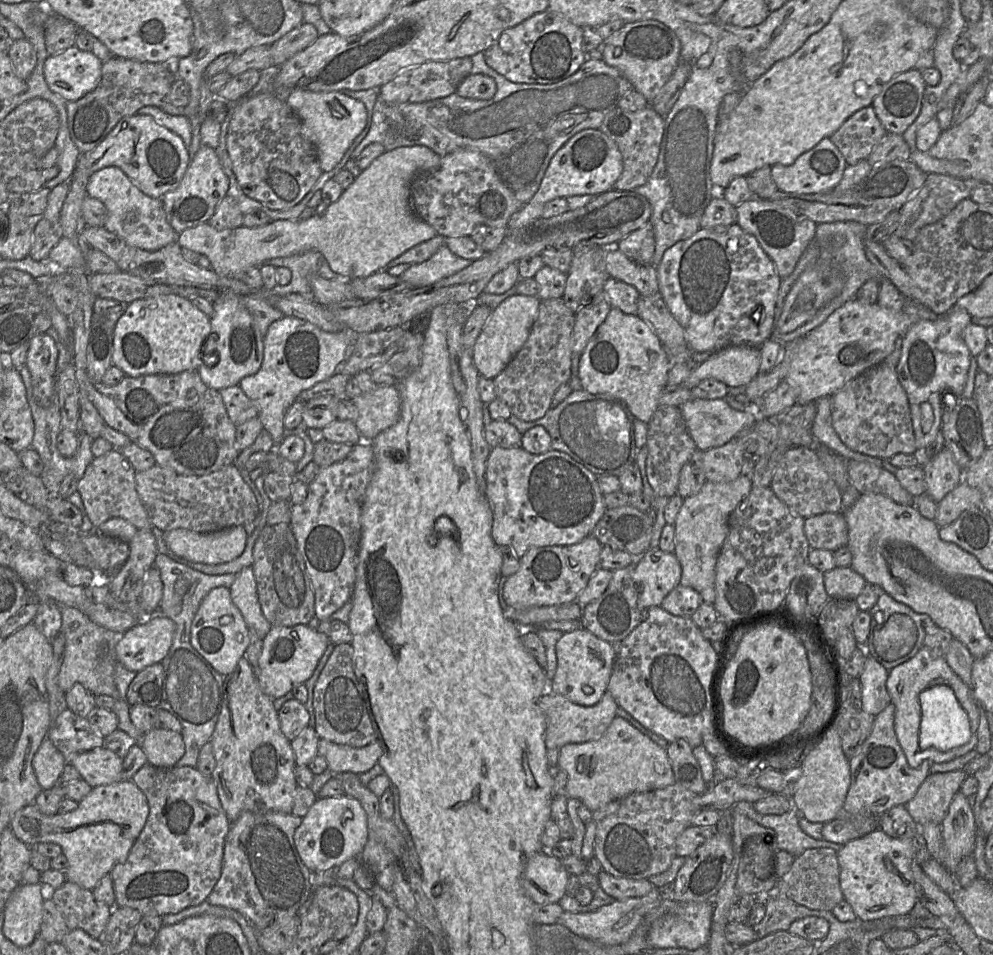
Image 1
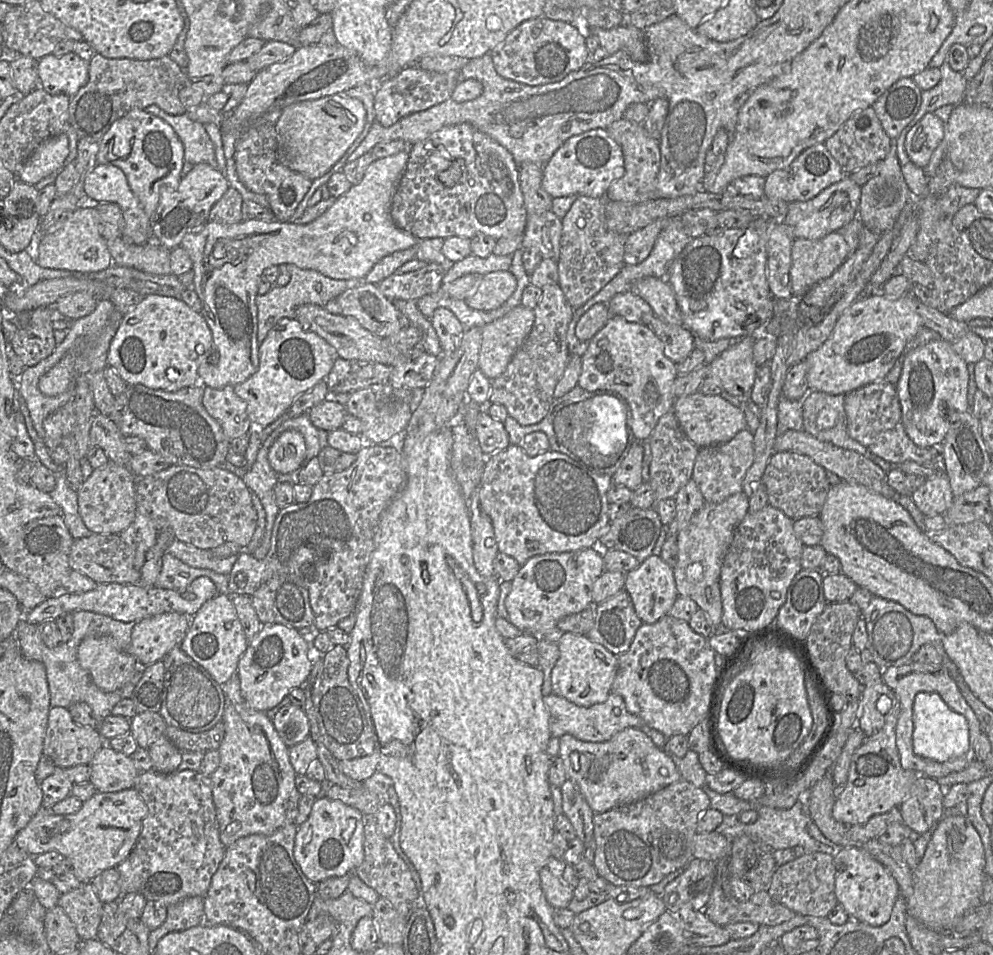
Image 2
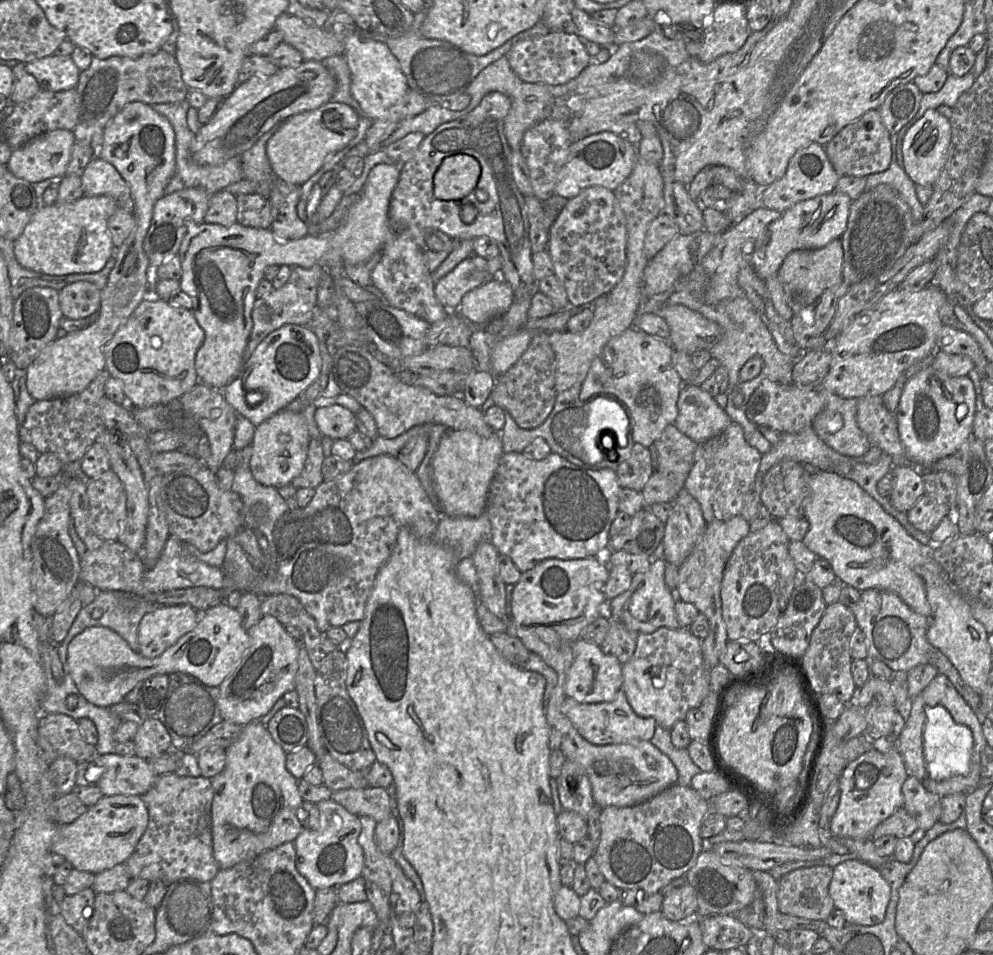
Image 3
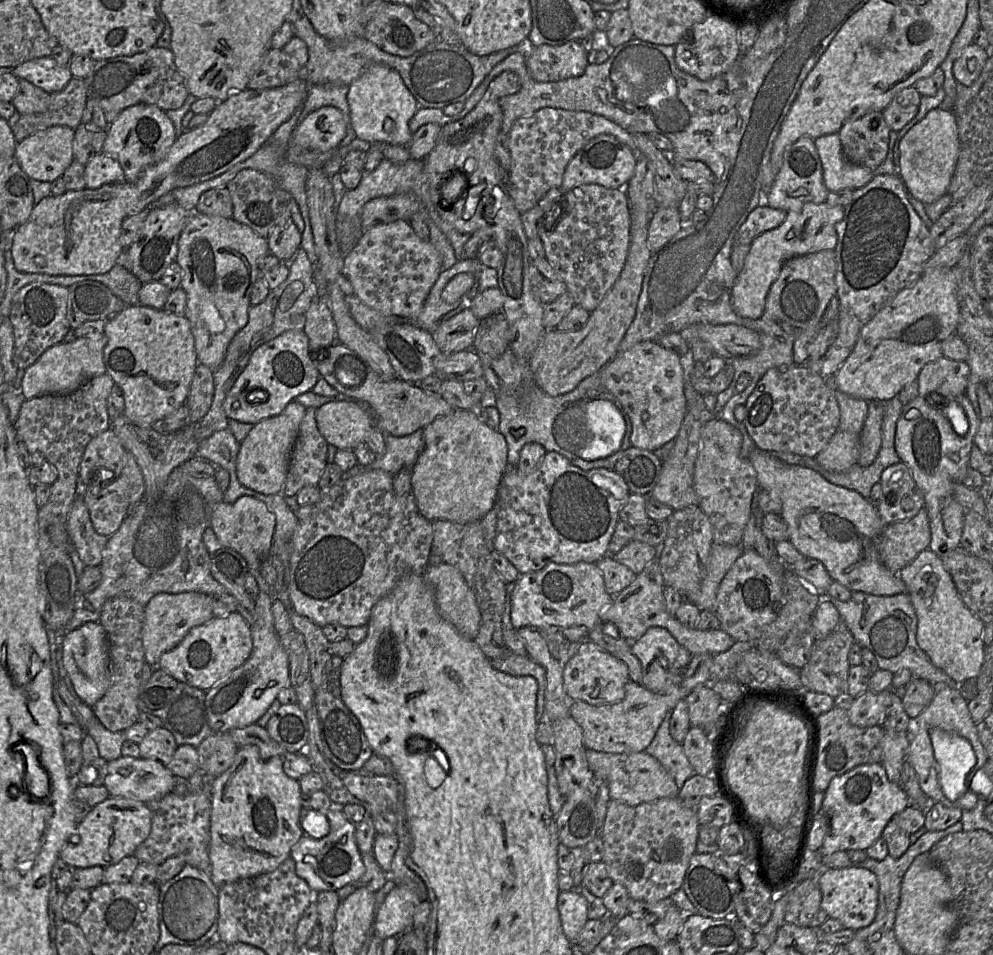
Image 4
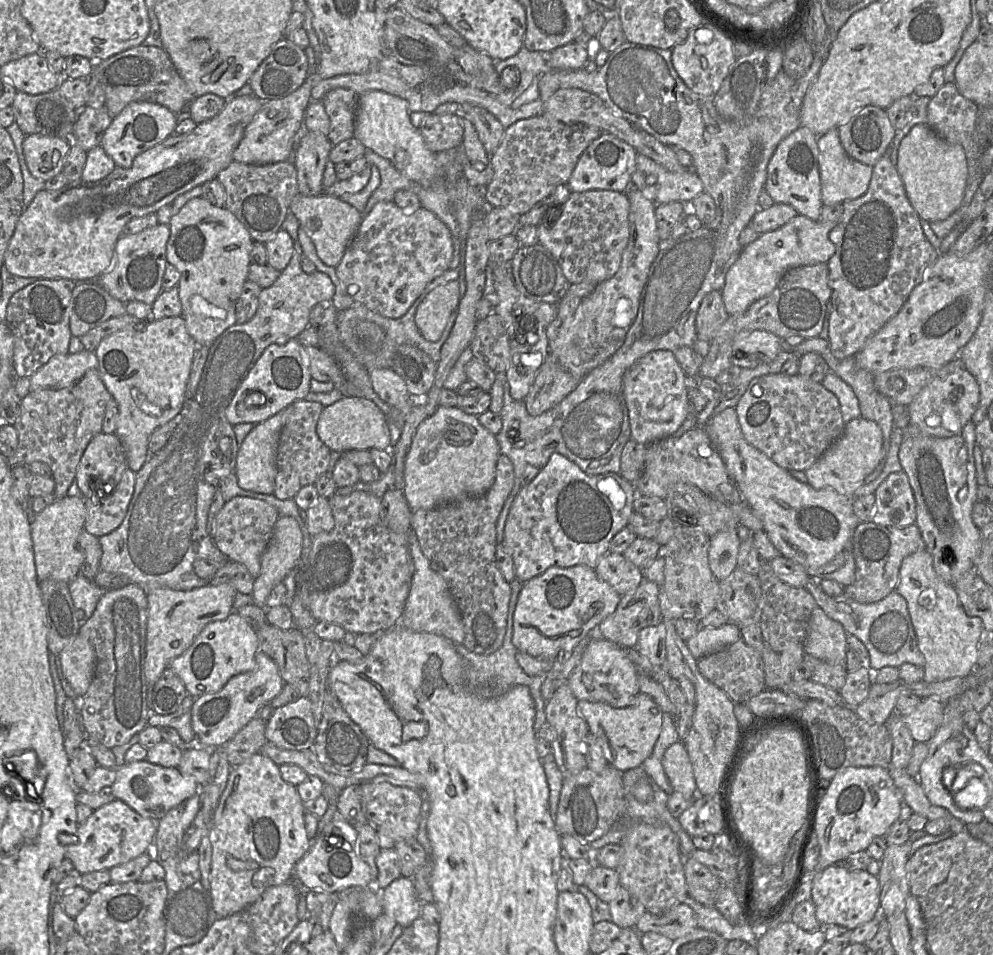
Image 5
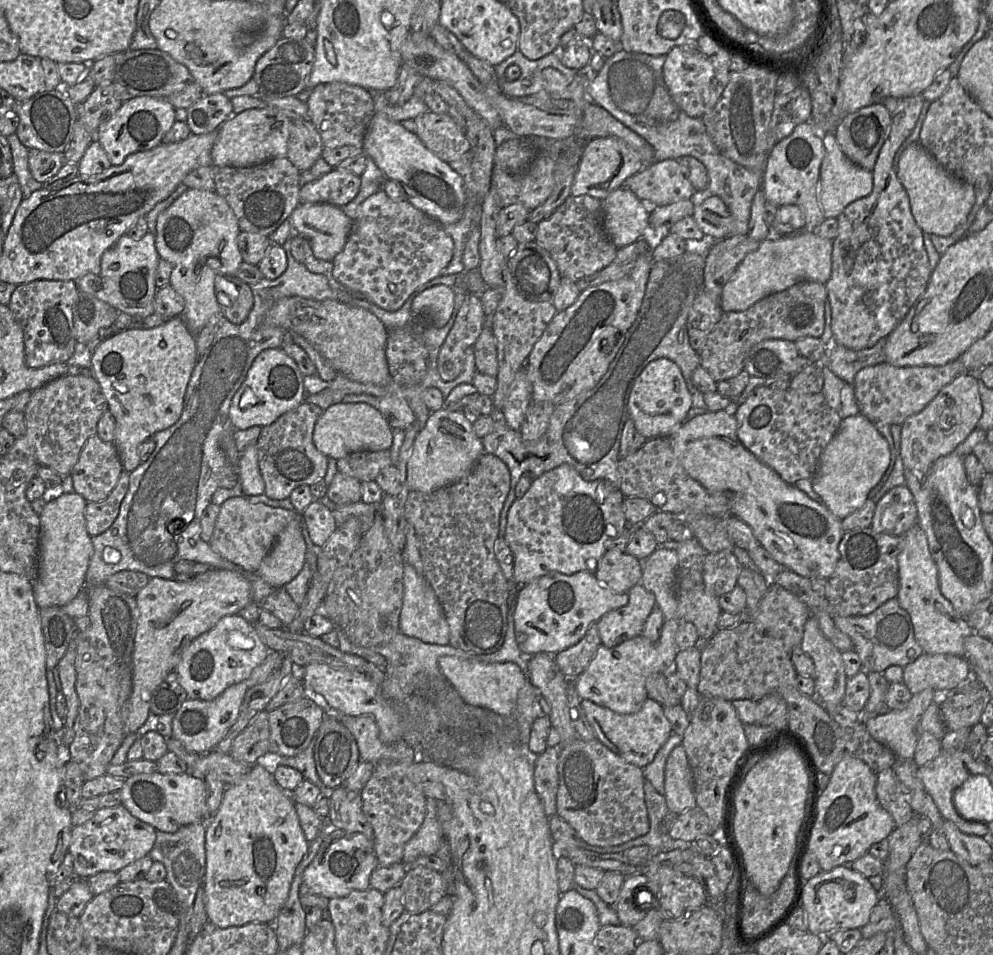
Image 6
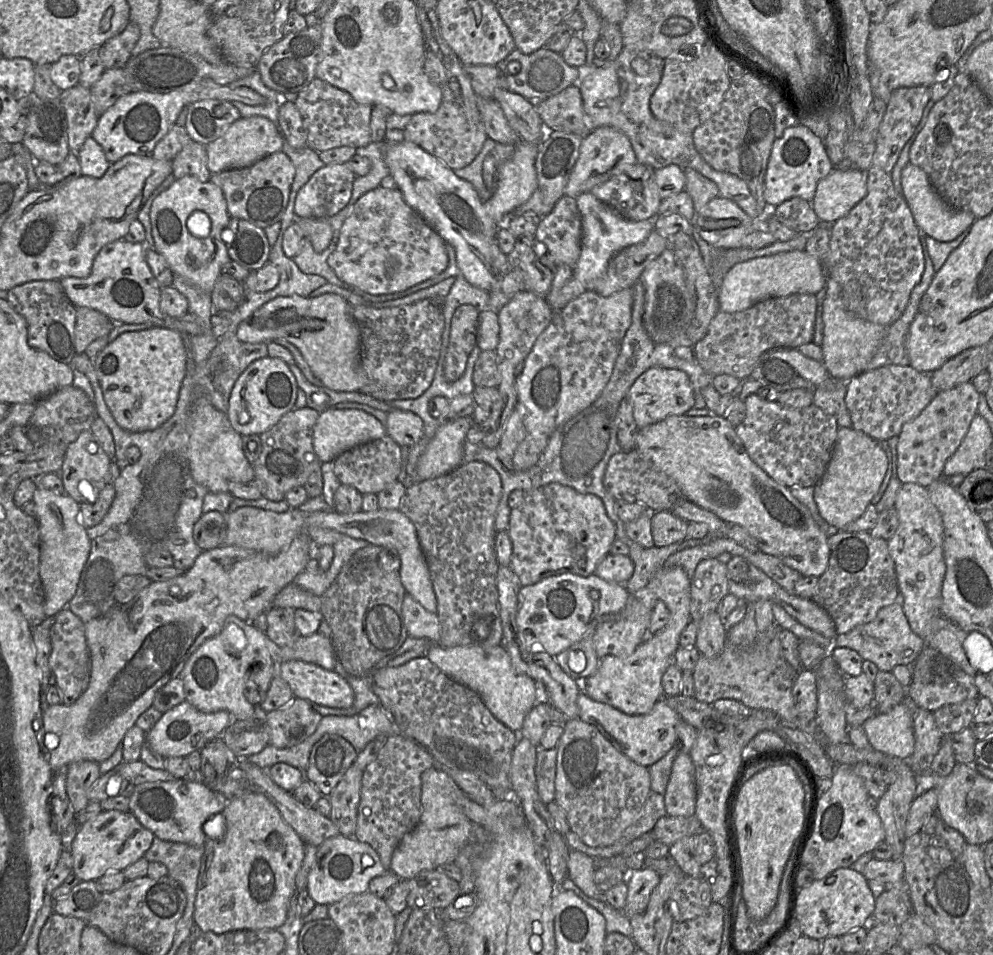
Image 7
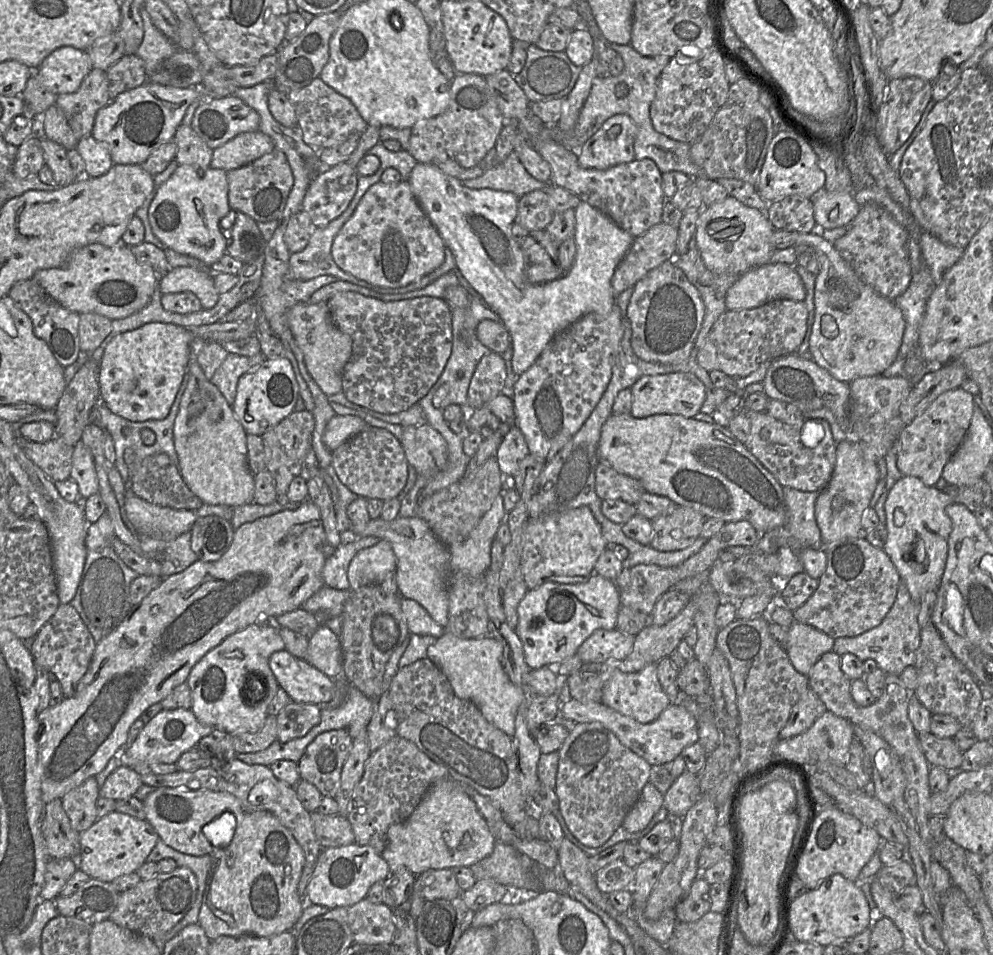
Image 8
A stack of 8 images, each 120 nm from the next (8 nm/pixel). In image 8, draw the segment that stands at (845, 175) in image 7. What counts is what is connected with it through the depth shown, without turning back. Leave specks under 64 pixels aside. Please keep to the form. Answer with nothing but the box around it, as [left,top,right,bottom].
[809,188,861,229]

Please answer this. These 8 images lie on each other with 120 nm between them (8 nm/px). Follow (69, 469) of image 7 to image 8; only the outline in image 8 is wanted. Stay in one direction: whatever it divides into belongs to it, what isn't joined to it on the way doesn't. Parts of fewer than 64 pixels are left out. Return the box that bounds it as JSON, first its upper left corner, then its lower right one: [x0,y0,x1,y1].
[70,440,99,499]

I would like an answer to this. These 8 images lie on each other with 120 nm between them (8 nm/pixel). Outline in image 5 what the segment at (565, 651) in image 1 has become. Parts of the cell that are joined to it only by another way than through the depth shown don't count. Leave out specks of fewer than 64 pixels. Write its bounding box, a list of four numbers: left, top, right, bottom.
[567,639,640,708]

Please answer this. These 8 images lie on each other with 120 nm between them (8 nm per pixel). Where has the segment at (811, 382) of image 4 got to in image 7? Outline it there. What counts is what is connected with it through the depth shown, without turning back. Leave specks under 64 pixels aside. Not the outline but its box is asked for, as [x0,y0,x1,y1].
[735,393,839,487]

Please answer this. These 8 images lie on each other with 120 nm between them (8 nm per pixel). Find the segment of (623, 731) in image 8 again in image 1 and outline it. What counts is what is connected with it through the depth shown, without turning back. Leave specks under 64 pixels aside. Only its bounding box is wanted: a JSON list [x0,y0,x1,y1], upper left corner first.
[539,690,618,749]

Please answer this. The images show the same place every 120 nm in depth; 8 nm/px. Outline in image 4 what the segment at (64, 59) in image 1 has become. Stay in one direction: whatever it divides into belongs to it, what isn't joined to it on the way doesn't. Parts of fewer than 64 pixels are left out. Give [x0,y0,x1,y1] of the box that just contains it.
[12,56,72,93]

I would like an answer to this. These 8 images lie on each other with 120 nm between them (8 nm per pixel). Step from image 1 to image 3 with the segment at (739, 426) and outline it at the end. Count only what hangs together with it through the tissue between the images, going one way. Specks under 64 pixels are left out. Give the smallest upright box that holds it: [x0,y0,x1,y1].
[675,383,732,444]

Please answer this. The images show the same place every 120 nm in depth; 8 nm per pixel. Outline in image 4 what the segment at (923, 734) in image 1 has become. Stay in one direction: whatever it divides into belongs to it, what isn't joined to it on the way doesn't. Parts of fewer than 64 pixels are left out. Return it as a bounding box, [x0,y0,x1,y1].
[931,728,977,801]

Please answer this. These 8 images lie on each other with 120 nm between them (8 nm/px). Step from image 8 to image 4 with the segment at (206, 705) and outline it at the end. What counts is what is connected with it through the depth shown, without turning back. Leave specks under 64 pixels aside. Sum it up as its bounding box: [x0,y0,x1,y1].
[157,612,252,691]

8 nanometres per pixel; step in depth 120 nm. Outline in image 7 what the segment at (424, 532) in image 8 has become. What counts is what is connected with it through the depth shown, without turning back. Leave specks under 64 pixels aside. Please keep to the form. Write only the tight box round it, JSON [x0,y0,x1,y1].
[319,509,437,613]

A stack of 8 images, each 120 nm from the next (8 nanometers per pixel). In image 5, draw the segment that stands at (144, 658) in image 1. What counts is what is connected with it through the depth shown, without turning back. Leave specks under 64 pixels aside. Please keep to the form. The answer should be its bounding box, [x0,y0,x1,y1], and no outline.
[144,584,237,687]

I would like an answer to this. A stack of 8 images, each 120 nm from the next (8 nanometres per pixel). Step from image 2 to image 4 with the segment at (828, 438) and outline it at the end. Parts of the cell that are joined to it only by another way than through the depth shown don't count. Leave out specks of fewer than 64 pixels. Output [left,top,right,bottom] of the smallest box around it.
[824,375,868,435]

